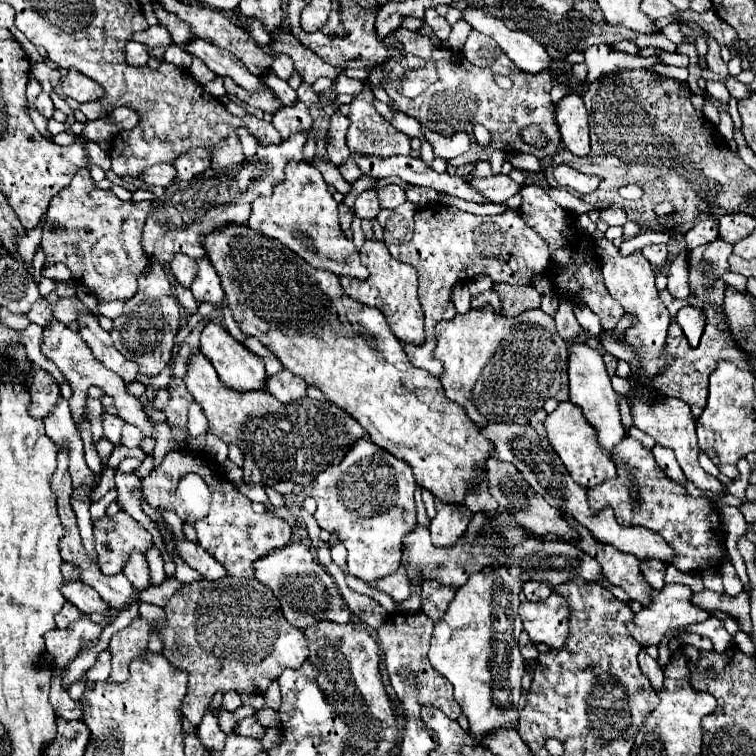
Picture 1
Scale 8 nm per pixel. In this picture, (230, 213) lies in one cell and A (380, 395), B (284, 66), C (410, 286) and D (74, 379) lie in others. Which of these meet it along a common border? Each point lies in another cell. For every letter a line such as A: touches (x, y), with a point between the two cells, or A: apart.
A: touches (217, 230)
B: apart
C: apart
D: apart

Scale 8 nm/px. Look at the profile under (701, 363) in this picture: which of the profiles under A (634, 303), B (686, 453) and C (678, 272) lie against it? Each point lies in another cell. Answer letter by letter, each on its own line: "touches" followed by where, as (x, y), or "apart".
A: touches (664, 347)
B: touches (685, 402)
C: touches (675, 297)

